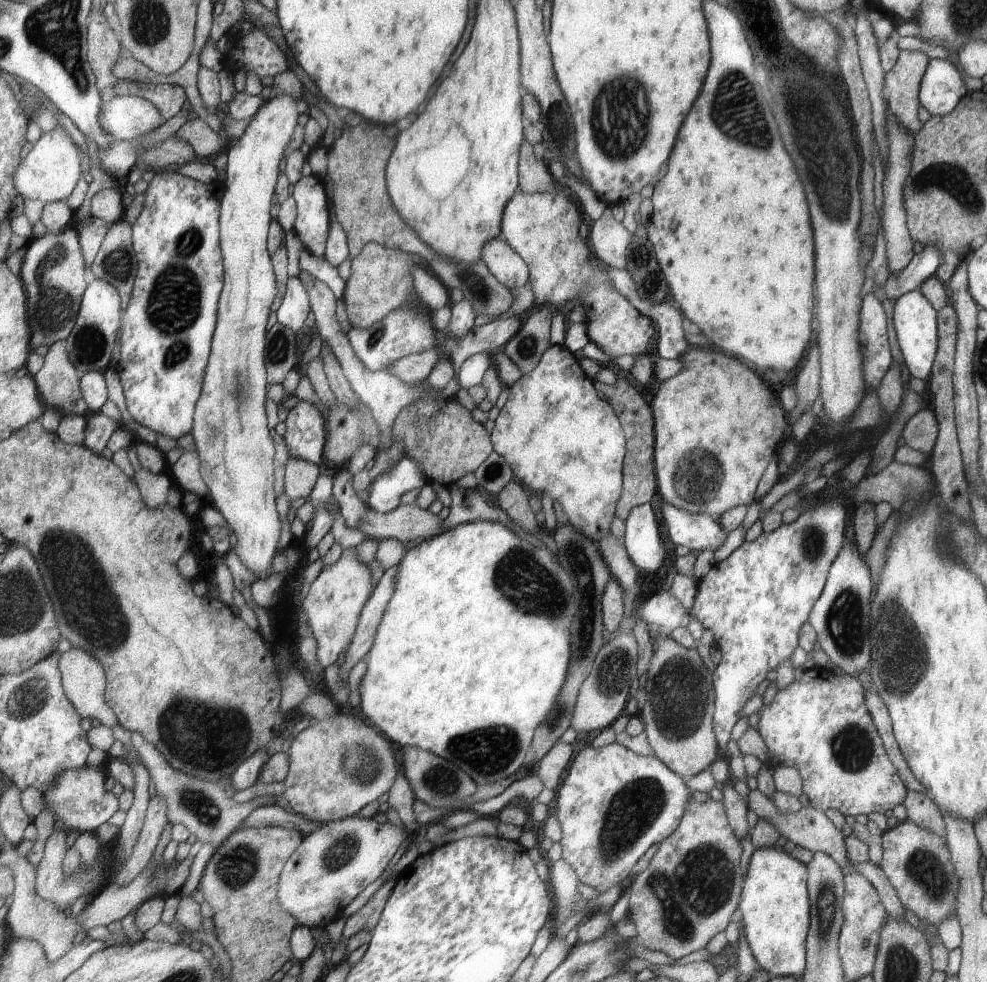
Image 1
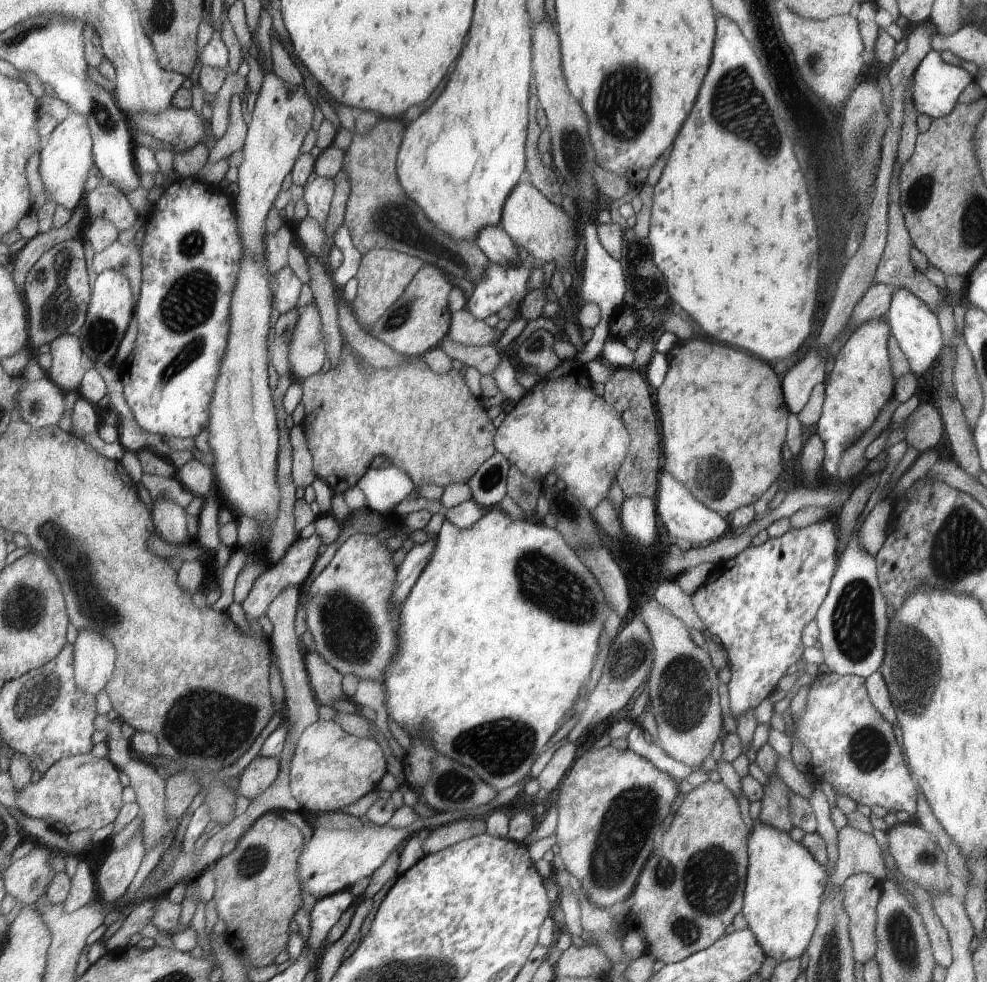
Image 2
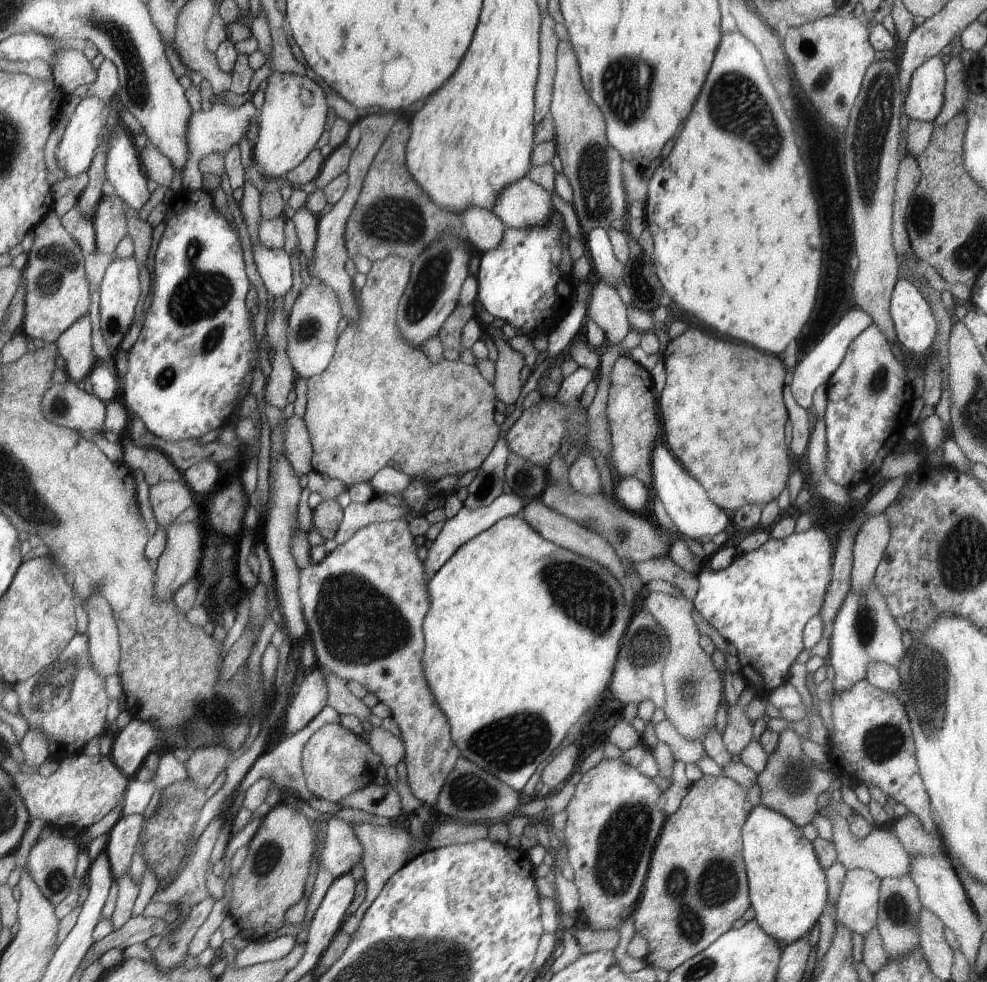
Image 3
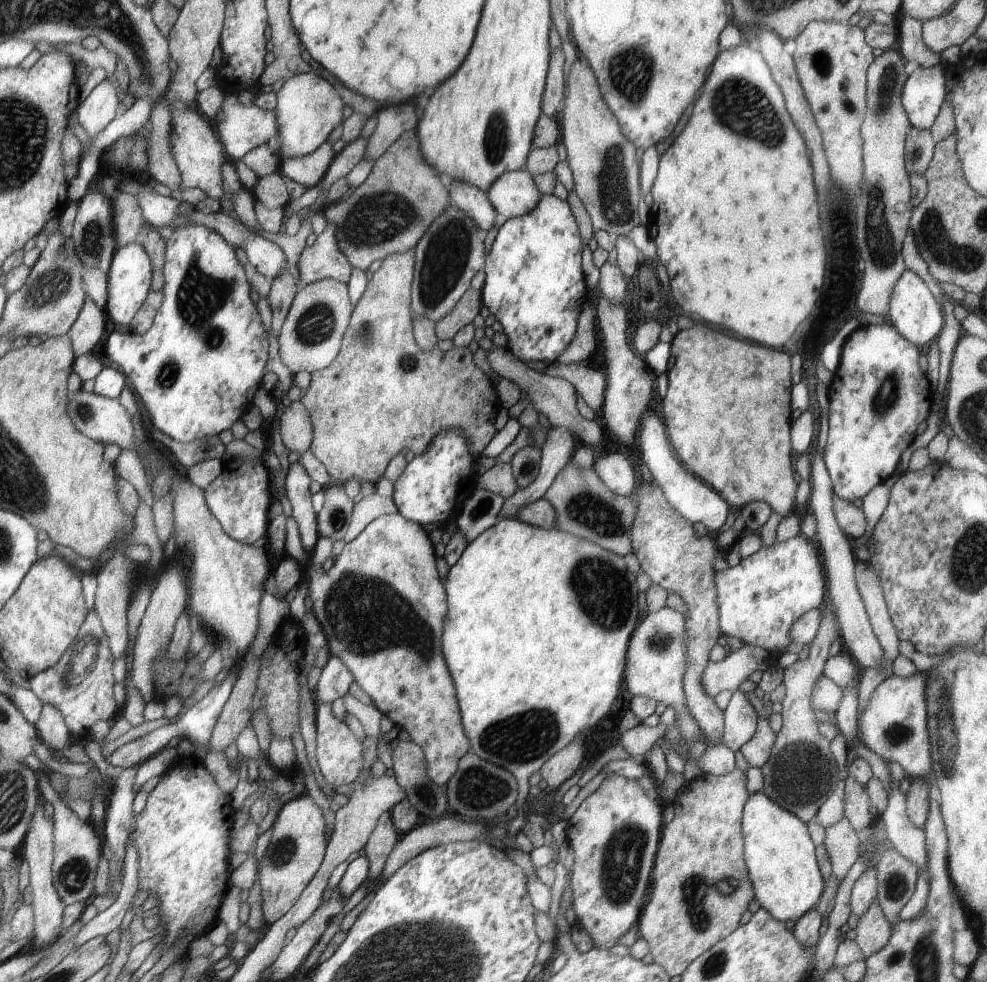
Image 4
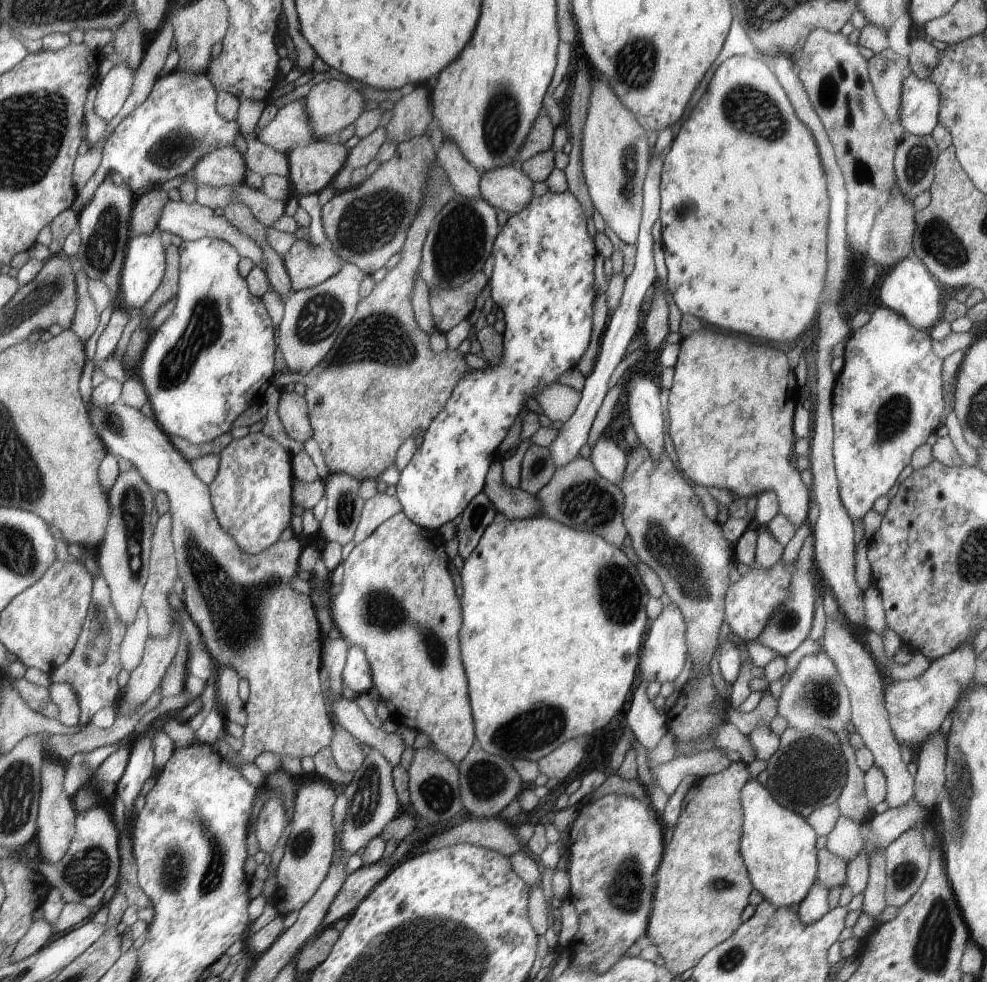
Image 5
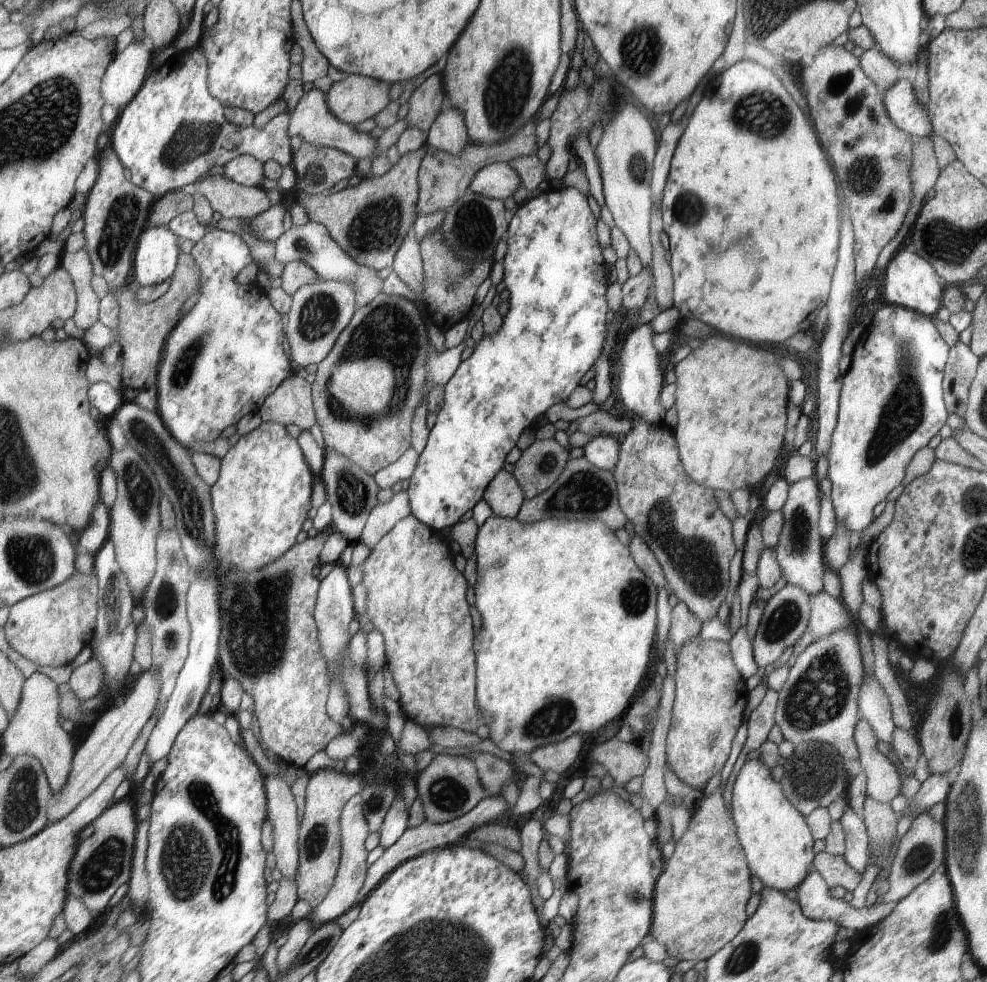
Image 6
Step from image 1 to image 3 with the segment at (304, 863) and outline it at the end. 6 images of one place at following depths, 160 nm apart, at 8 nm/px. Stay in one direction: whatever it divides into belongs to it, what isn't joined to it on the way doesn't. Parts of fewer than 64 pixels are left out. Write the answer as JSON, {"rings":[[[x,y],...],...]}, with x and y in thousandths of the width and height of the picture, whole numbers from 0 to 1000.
{"rings":[[[333,829],[325,879],[329,886],[345,893],[367,876],[372,866],[352,836]]]}

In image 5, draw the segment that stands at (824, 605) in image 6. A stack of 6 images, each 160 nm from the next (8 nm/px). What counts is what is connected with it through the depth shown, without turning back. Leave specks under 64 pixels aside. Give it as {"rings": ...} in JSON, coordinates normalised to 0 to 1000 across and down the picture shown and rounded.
{"rings":[[[852,624],[846,629],[837,631],[834,648],[830,651],[833,661],[841,668],[846,680],[853,689],[861,710],[861,734],[866,740],[867,746],[872,749],[874,758],[878,761],[898,794],[898,812],[901,822],[916,820],[925,809],[926,790],[920,785],[914,775],[912,758],[905,749],[900,736],[900,727],[894,712],[895,697],[887,679],[887,672],[881,664],[878,664],[864,648],[860,636]]]}

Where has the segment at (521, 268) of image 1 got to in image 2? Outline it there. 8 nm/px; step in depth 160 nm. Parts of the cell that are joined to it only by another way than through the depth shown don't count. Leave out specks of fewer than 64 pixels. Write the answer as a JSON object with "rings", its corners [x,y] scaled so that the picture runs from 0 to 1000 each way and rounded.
{"rings":[[[506,228],[485,234],[480,247],[489,256],[489,259],[492,259],[497,268],[505,270],[526,268],[521,246]]]}

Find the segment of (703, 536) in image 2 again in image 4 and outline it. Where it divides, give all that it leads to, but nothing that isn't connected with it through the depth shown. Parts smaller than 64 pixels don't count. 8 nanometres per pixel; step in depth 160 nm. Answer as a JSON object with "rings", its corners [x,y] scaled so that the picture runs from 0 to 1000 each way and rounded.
{"rings":[[[656,416],[647,423],[644,450],[651,470],[660,482],[661,489],[670,496],[671,502],[675,504],[676,511],[698,532],[708,532],[708,534],[714,536],[718,544],[726,544],[726,540],[735,532],[735,525],[742,520],[741,517],[727,500],[723,500],[716,493],[708,491],[706,487],[696,483],[686,473],[686,468],[682,468],[676,446],[674,446],[674,436],[672,436],[670,428],[666,426],[663,419]]]}

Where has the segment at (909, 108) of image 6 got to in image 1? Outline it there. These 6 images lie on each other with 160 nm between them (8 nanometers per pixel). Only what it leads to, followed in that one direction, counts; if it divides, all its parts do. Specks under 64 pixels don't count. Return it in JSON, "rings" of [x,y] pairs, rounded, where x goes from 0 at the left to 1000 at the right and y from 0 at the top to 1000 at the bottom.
{"rings":[[[940,60],[930,90],[931,106],[942,117],[958,117],[980,92],[970,70],[959,60]]]}

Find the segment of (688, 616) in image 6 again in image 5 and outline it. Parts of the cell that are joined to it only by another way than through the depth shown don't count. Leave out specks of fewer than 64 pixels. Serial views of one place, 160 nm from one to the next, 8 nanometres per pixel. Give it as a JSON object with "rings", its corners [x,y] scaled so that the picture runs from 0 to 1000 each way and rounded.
{"rings":[[[678,614],[670,624],[660,632],[651,653],[650,665],[647,667],[648,693],[680,695],[688,686],[694,676],[695,664],[695,634],[687,617]]]}

